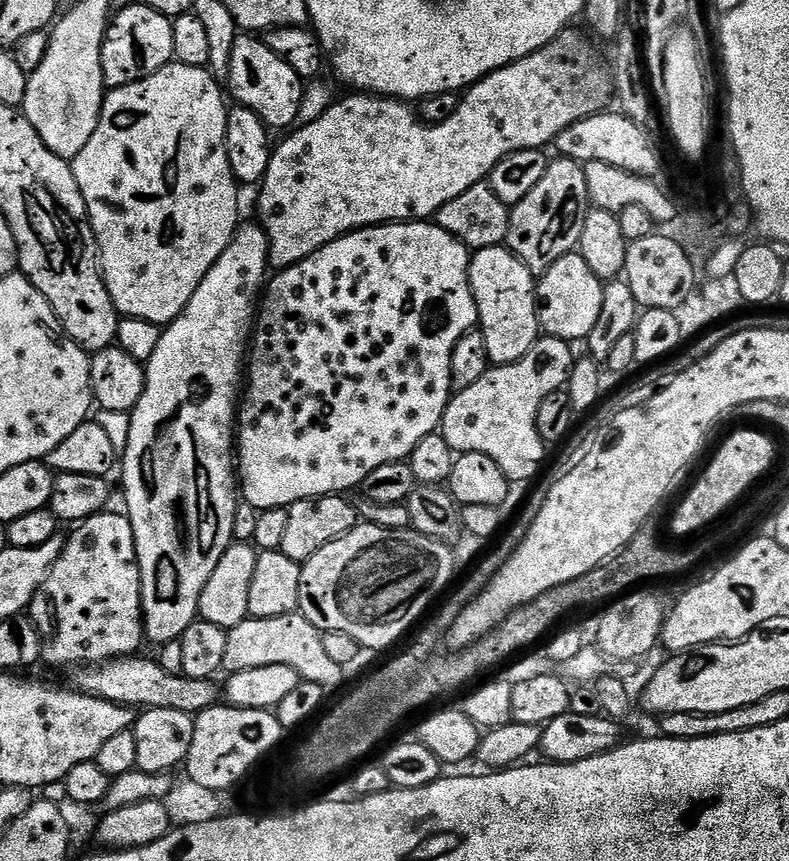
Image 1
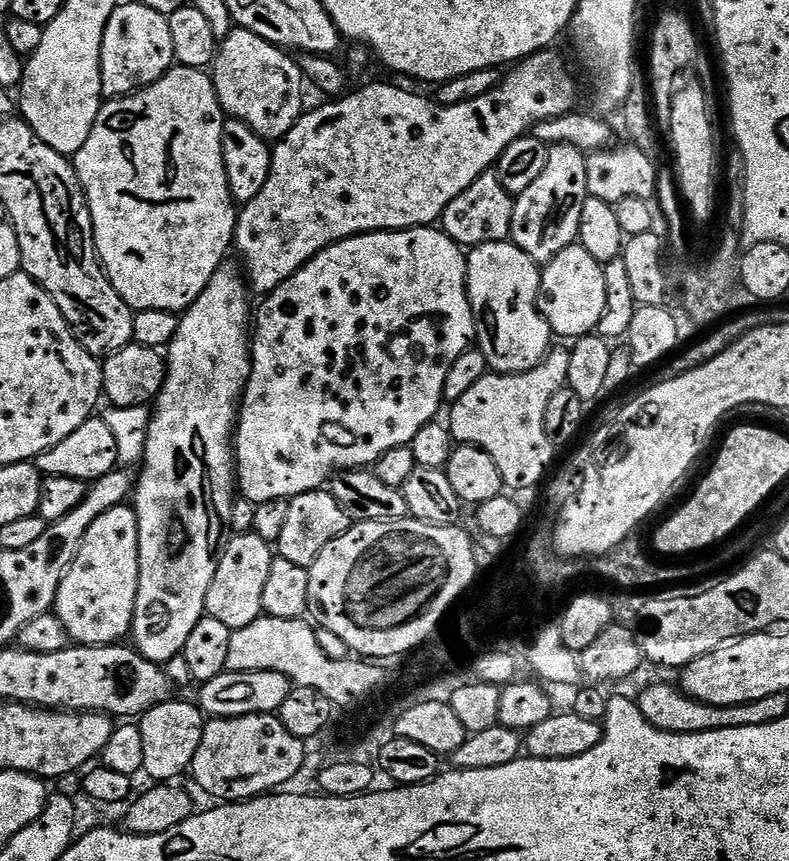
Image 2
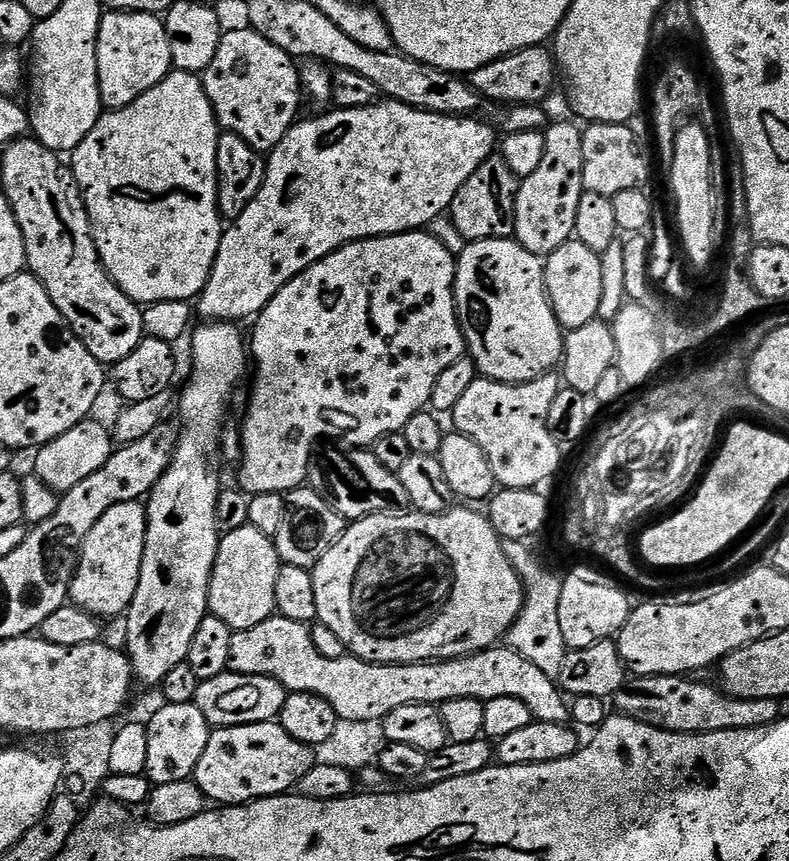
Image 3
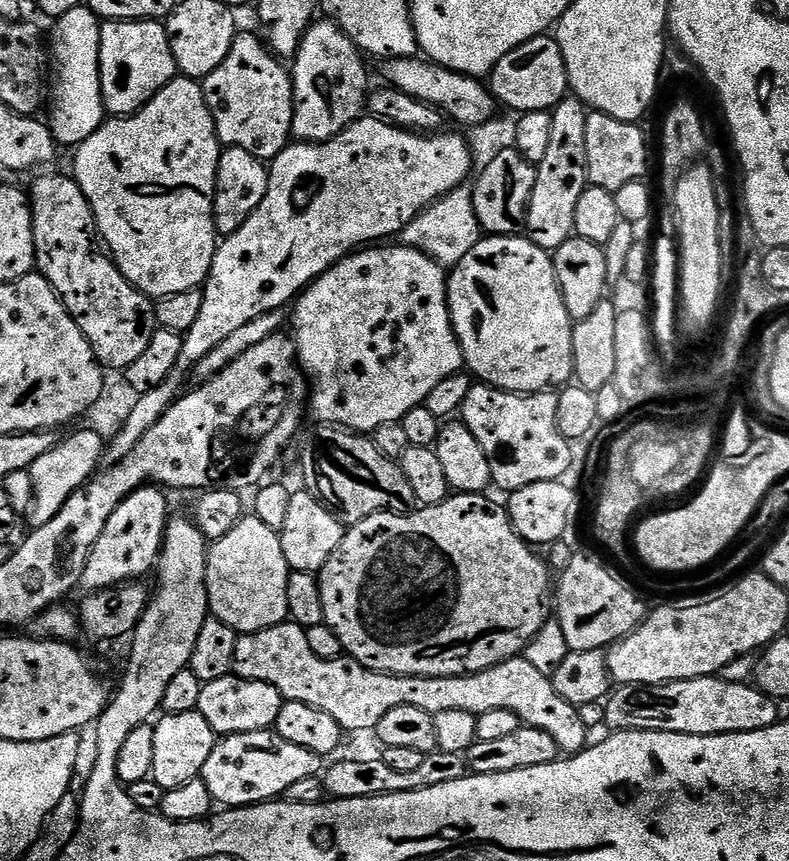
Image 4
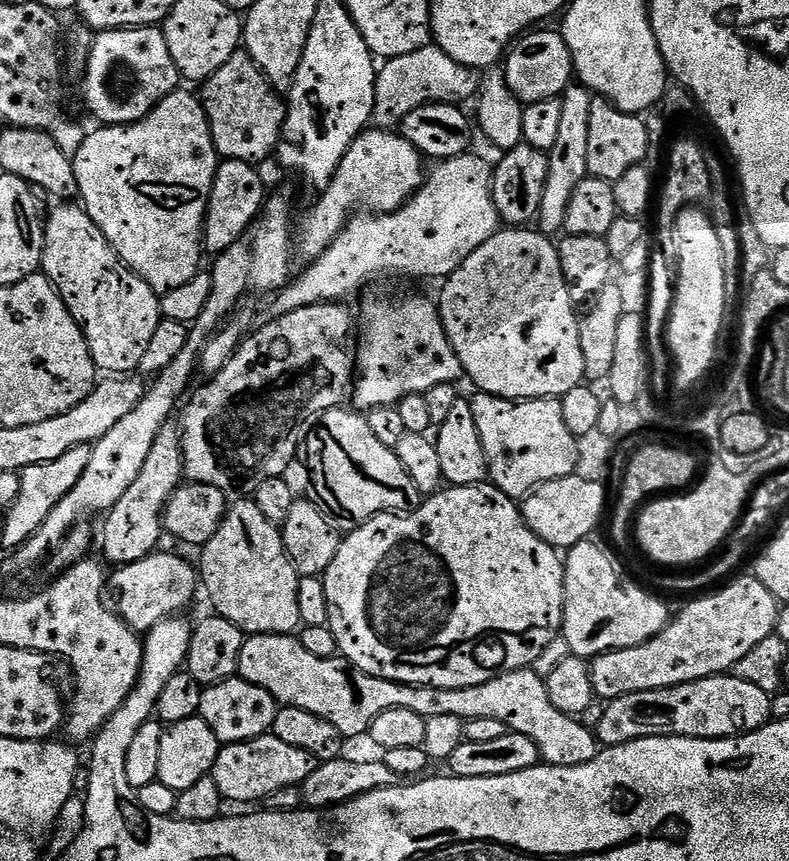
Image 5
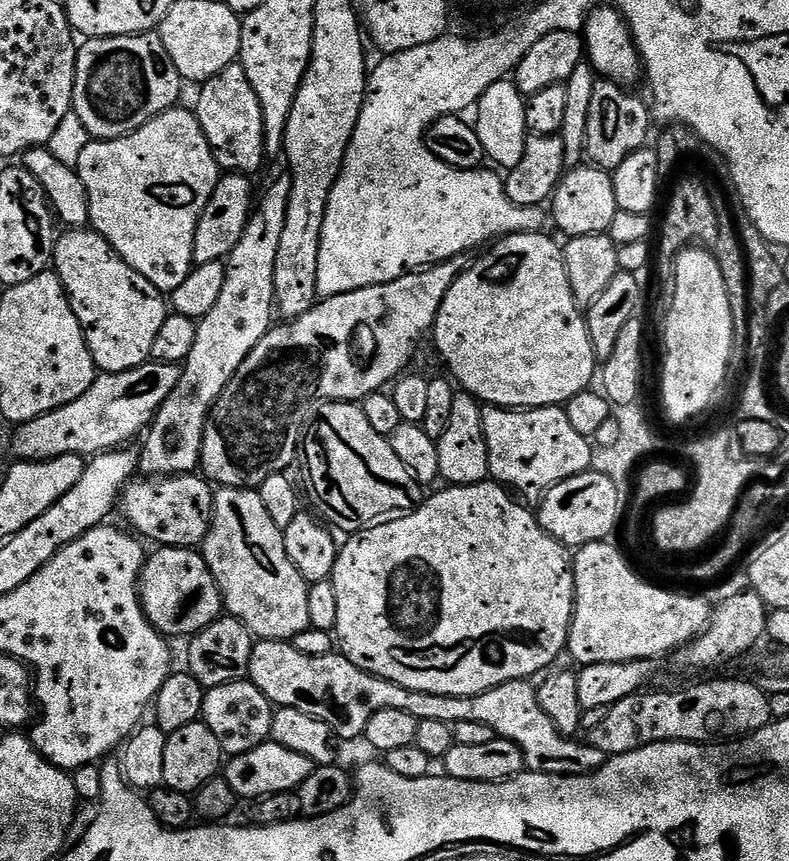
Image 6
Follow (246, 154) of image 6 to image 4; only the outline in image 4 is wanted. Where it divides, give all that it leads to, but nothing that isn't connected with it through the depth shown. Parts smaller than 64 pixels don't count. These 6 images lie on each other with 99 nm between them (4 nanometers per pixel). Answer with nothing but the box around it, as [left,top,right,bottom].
[202,31,294,162]

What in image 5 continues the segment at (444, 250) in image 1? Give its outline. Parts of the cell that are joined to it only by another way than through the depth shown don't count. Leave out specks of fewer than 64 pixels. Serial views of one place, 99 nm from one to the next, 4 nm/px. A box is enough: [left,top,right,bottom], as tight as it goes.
[350,296,464,414]

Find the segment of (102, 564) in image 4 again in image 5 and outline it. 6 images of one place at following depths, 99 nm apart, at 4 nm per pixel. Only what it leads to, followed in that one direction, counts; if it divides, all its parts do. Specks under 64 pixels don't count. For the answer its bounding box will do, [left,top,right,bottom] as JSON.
[103,422,184,566]

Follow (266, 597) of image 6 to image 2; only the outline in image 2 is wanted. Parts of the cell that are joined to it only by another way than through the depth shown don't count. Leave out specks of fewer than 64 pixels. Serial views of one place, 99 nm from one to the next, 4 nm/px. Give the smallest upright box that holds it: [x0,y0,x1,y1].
[204,534,274,629]

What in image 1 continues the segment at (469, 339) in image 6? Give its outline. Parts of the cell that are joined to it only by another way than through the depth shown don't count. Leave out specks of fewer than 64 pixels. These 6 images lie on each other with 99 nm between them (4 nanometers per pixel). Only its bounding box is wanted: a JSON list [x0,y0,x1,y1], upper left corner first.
[468,247,541,365]

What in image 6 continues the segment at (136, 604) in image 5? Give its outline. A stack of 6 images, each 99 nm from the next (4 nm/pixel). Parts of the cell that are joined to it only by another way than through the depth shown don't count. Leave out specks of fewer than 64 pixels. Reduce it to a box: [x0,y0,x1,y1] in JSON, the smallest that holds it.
[140,548,225,638]

